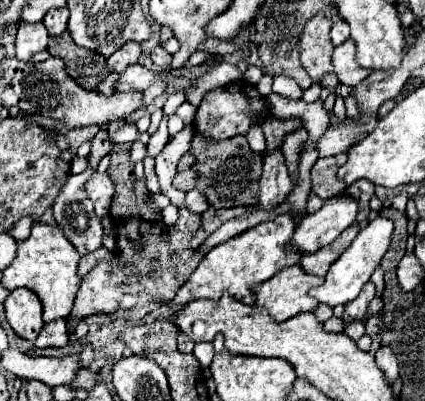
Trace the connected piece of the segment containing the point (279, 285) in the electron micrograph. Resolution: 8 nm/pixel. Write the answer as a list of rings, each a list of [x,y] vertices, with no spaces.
[[[300,265],[278,271],[272,279],[252,287],[256,305],[268,309],[276,321],[286,321],[298,313],[314,311],[320,303],[308,295],[312,287],[324,283],[324,277],[308,275]]]

